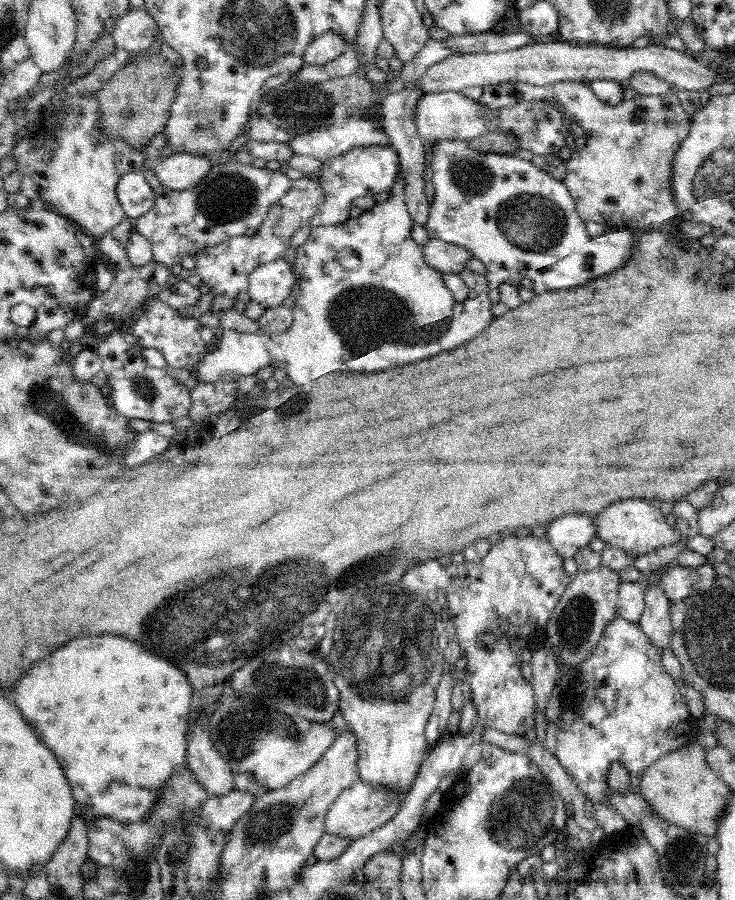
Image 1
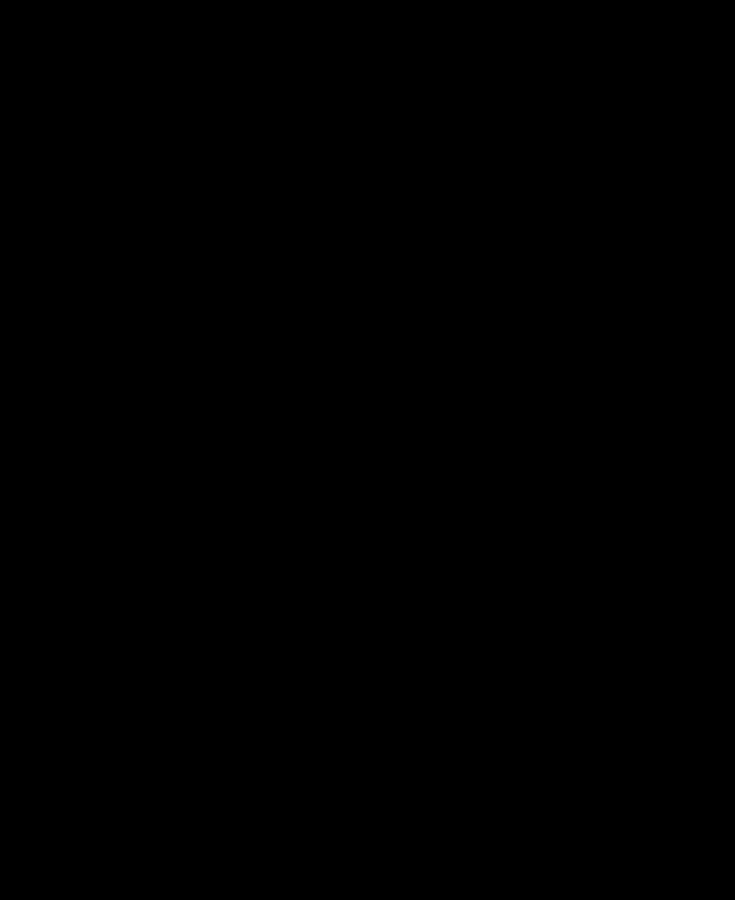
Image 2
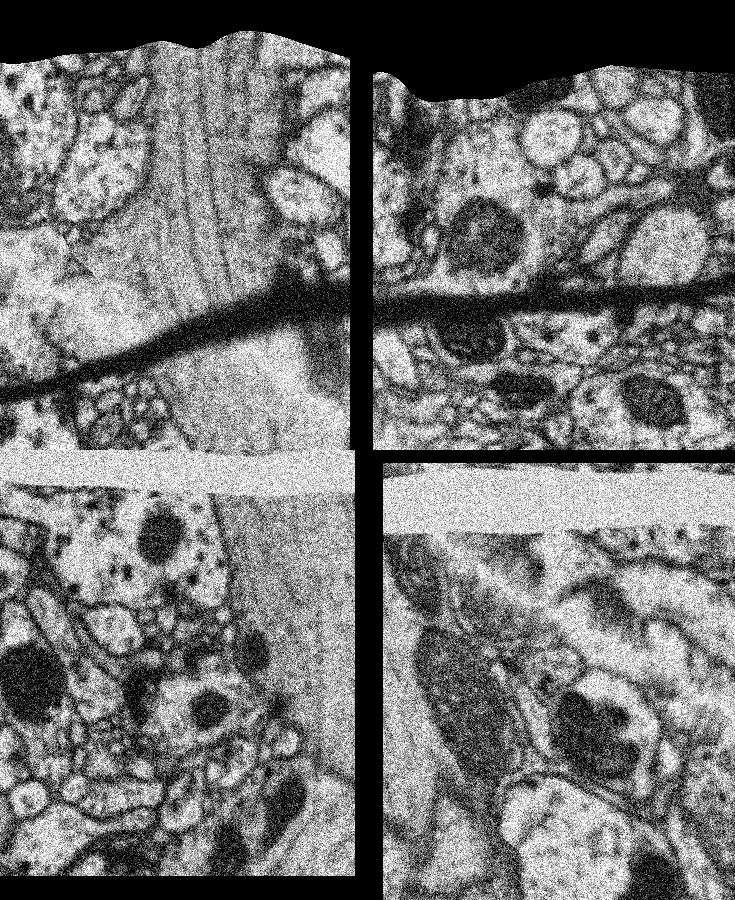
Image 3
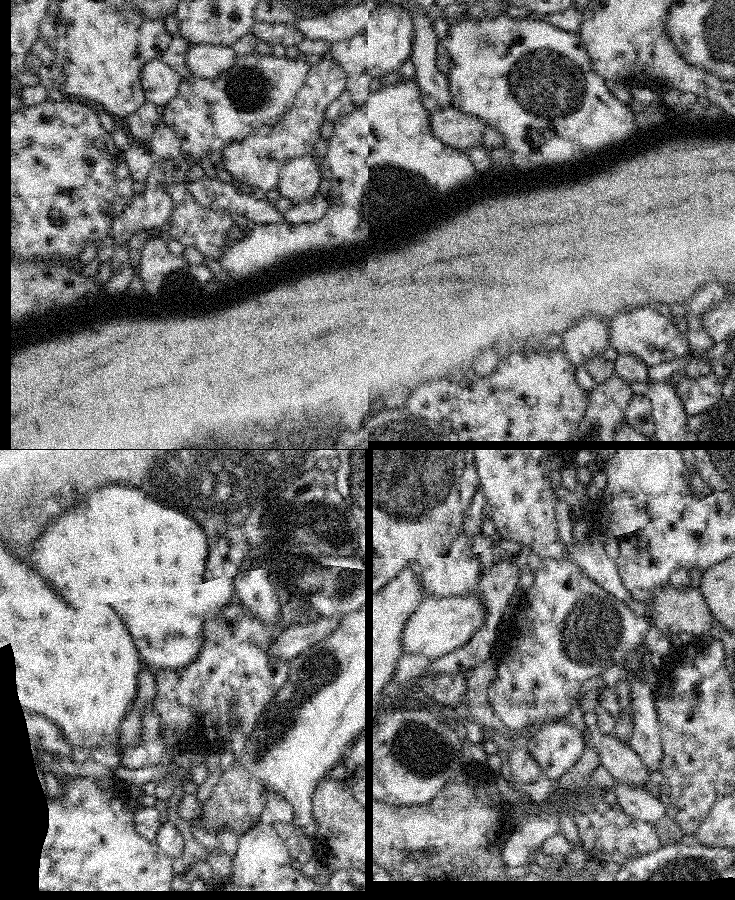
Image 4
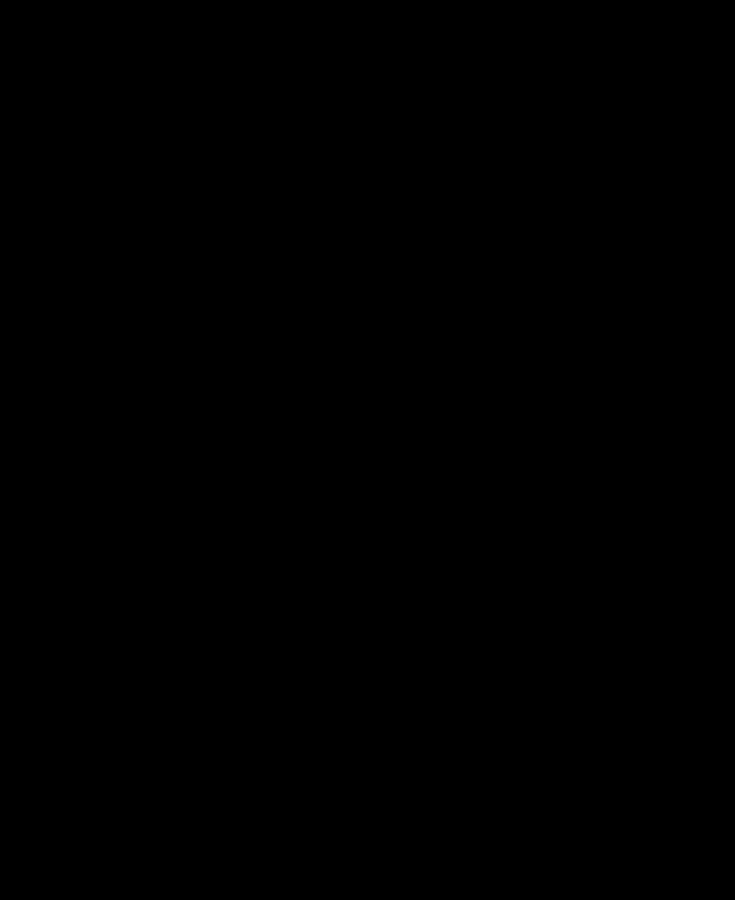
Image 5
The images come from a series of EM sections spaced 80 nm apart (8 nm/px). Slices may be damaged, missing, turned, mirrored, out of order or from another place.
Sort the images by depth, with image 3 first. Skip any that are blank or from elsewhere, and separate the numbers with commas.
3, 1, 4

